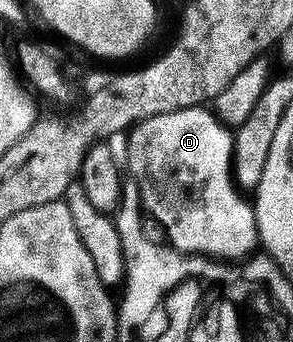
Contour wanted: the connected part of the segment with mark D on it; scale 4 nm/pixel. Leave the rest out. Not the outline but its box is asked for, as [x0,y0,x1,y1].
[125,107,258,259]

